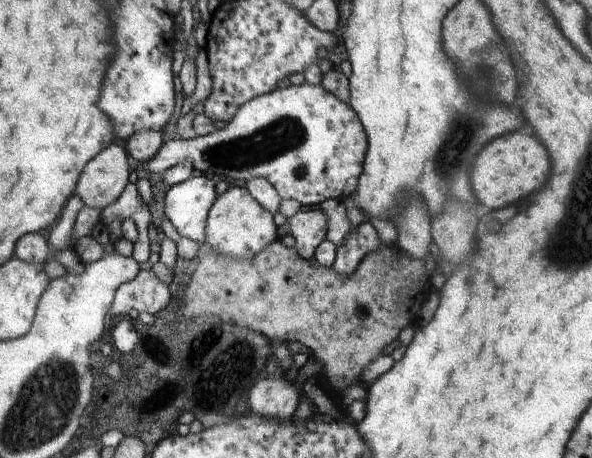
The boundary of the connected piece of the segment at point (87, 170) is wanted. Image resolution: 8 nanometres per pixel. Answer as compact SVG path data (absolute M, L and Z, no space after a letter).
M111 143L92 158L77 179L74 195L91 208L107 209L123 192L129 182L129 165L123 146Z

